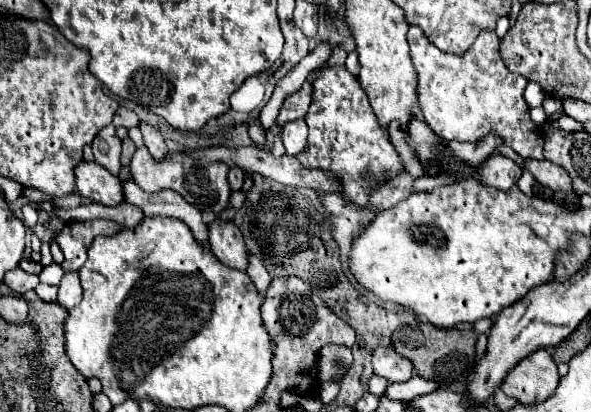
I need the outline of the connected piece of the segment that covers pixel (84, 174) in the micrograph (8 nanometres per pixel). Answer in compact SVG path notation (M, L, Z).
M79 162L75 168L77 192L105 206L123 204L121 180L95 162Z

